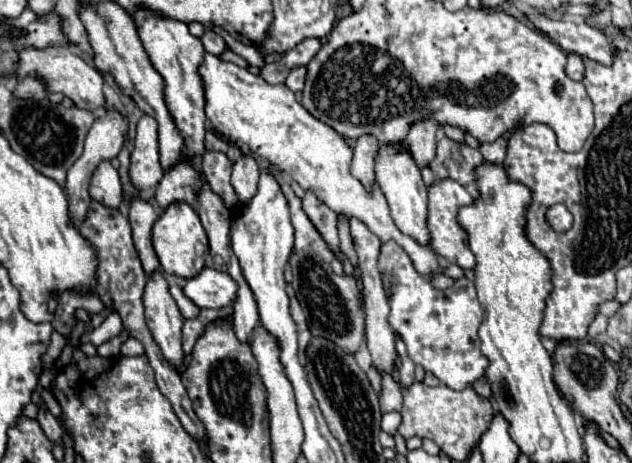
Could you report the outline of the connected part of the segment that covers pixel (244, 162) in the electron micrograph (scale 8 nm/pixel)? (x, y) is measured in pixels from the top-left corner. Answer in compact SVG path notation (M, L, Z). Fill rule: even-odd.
M251 153L243 155L235 165L233 165L233 175L231 175L231 185L235 189L235 195L241 203L249 203L255 193L257 193L257 183L259 183L259 163Z

